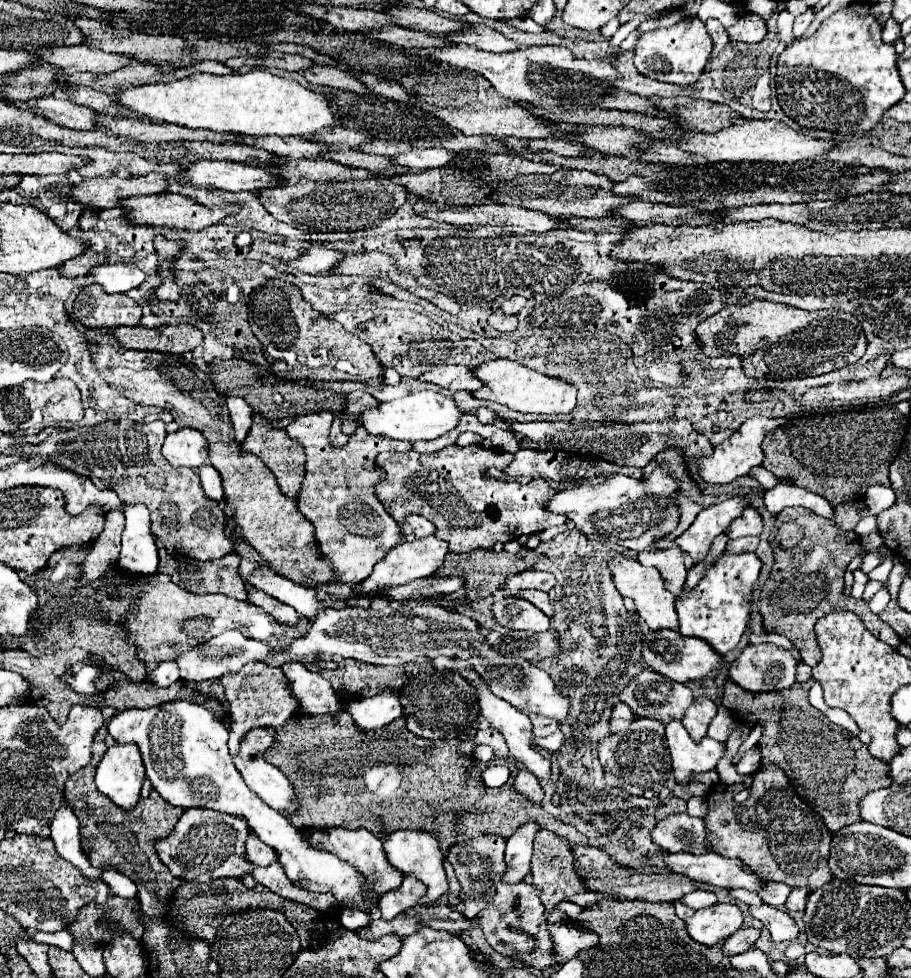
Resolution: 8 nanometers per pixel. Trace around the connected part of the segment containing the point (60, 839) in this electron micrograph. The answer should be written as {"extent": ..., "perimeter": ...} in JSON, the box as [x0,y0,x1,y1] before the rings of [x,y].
{"extent":[51,803,101,881],"perimeter":[[[67,803],[59,807],[55,819],[51,821],[51,839],[55,841],[57,853],[75,867],[79,867],[87,881],[101,881],[101,869],[91,867],[81,846],[79,822],[75,815],[71,815]]]}

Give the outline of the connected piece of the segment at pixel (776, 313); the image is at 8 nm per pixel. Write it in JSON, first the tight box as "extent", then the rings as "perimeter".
{"extent":[695,301,867,379],"perimeter":[[[753,301],[743,307],[723,307],[719,313],[707,317],[695,329],[697,339],[701,341],[701,349],[707,357],[721,357],[721,355],[739,355],[743,363],[743,373],[755,379],[795,379],[795,377],[813,377],[831,373],[835,369],[847,367],[863,357],[867,341],[863,329],[859,327],[857,319],[849,313],[837,309],[823,309],[823,311],[803,311],[795,307],[787,307],[781,303],[771,301]]]}

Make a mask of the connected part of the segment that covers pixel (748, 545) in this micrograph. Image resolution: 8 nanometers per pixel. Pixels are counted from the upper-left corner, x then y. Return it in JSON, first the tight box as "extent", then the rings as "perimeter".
{"extent":[724,536,760,554],"perimeter":[[[748,536],[730,540],[724,553],[739,554],[742,552],[754,552],[759,542],[760,539],[758,536]]]}

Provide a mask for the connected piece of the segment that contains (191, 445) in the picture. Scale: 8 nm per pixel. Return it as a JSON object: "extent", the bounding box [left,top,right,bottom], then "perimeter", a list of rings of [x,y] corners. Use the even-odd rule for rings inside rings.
{"extent":[163,429,207,469],"perimeter":[[[179,429],[169,433],[163,443],[163,457],[173,467],[199,469],[207,463],[207,439],[195,429]]]}

